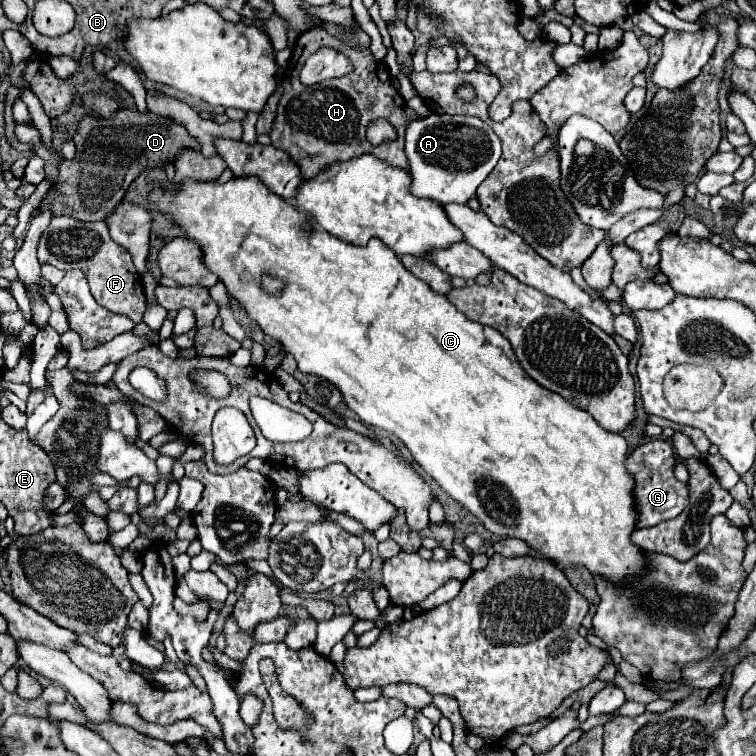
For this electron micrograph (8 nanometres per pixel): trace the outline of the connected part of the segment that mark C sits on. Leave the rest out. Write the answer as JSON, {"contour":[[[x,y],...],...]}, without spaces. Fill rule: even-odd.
{"contour":[[[231,178],[225,184],[217,182],[195,182],[195,180],[185,180],[185,184],[179,186],[177,192],[171,192],[169,188],[155,188],[149,194],[149,200],[159,206],[165,214],[173,218],[173,222],[189,236],[195,240],[201,250],[203,250],[203,260],[209,270],[213,270],[219,280],[225,284],[227,292],[239,300],[249,318],[257,322],[263,330],[263,334],[271,336],[275,342],[279,342],[289,354],[295,356],[297,368],[307,374],[317,374],[331,384],[335,384],[347,406],[365,422],[367,426],[375,426],[379,430],[385,430],[387,434],[401,440],[413,454],[415,462],[457,502],[463,502],[461,506],[467,508],[473,516],[477,516],[487,530],[501,538],[519,538],[527,542],[527,546],[535,552],[539,552],[543,558],[555,562],[565,568],[577,568],[585,566],[591,574],[601,576],[603,580],[611,582],[613,586],[621,586],[645,572],[645,552],[631,542],[631,534],[637,528],[639,514],[635,508],[635,496],[633,496],[633,476],[625,468],[627,460],[627,442],[621,434],[607,432],[601,428],[585,410],[579,410],[565,398],[557,396],[555,392],[549,392],[547,388],[541,388],[527,372],[521,368],[509,340],[497,332],[491,326],[481,326],[477,322],[471,322],[465,318],[463,312],[459,312],[445,296],[437,296],[423,280],[417,280],[411,272],[405,272],[405,266],[397,260],[395,252],[385,248],[381,240],[373,238],[369,240],[367,246],[349,246],[343,240],[337,240],[335,236],[329,236],[327,232],[317,232],[315,228],[309,228],[309,220],[305,214],[297,212],[287,200],[279,198],[277,194],[269,192],[265,184],[257,178]],[[263,274],[271,274],[279,280],[283,280],[287,286],[281,294],[277,296],[267,296],[259,288],[259,280]]]}

